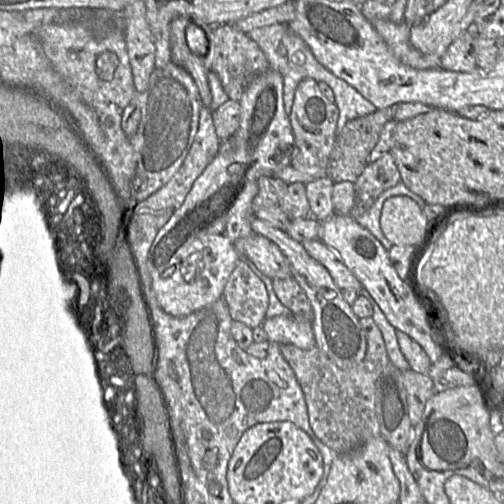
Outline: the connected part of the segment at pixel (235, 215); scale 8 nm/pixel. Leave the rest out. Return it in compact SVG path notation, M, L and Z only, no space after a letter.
M268 69L256 77L239 100L240 127L221 145L218 154L195 180L182 205L157 233L143 262L137 262L144 295L148 305L157 305L175 317L184 317L201 310L222 296L224 287L241 260L234 243L252 233L253 200L258 194L258 180L273 176L291 165L295 137L283 100L281 74Z

